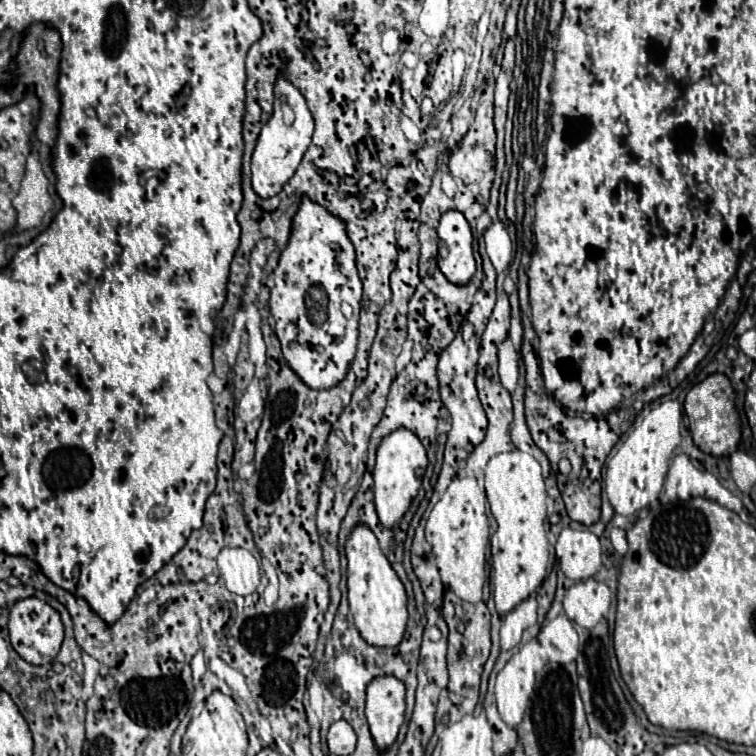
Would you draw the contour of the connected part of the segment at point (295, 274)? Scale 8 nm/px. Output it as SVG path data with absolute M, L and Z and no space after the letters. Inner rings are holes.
M303 196L301 206L291 222L289 242L281 252L279 264L273 272L269 308L277 322L274 331L281 342L283 356L307 386L317 390L331 388L345 378L357 349L361 296L363 284L355 266L355 248L345 232L345 222L339 216L333 216L325 206L309 200L309 196Z

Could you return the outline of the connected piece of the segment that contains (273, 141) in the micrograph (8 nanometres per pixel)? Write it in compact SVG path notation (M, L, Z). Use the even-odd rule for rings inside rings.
M283 80L283 82L285 82L287 104L295 112L295 122L291 126L287 126L287 124L265 124L261 134L259 134L259 140L257 140L253 158L251 158L251 172L253 172L253 190L261 198L277 196L281 192L281 188L287 184L287 180L295 174L305 150L311 144L311 134L313 134L313 116L309 112L307 104L305 104L305 98L301 96L301 92L291 82L287 82L287 80Z

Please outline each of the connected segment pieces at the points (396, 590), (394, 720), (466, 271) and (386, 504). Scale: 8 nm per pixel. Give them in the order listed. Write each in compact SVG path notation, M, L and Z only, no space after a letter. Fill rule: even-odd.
M363 524L353 528L345 544L345 554L349 560L349 610L357 630L371 646L397 646L407 626L407 592L403 588L403 582L381 552L373 532L369 532L369 528L365 528Z
M393 674L377 676L367 686L367 720L379 750L391 746L405 714L405 684Z
M457 210L441 216L437 264L453 284L467 284L475 274L473 232L467 218Z
M397 428L397 432L391 432L389 436L385 436L385 440L381 440L377 448L377 464L373 470L373 478L375 478L375 506L383 526L393 528L395 524L399 524L411 500L417 496L421 488L421 476L425 474L425 468L427 468L427 450L421 444L421 440L417 440L417 436L413 436L413 432L409 432L407 428Z

